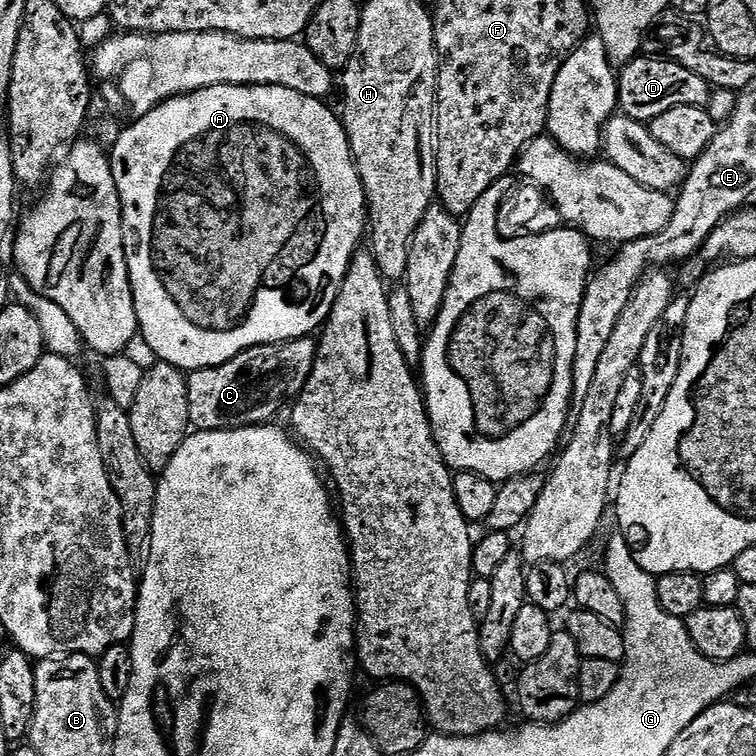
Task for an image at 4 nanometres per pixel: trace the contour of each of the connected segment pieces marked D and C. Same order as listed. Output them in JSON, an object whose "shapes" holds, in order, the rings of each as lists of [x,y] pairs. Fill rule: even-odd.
{"shapes":[[[[643,54],[619,69],[616,85],[619,111],[630,118],[645,122],[658,118],[658,114],[666,114],[666,110],[674,110],[674,106],[707,108],[713,89],[706,78],[694,74],[694,70],[686,70],[686,66],[678,66],[678,62],[673,60]]],[[[312,336],[259,344],[240,352],[230,362],[187,373],[189,425],[197,432],[223,428],[249,428],[275,421],[280,411],[299,400],[316,361],[317,341]]]]}

